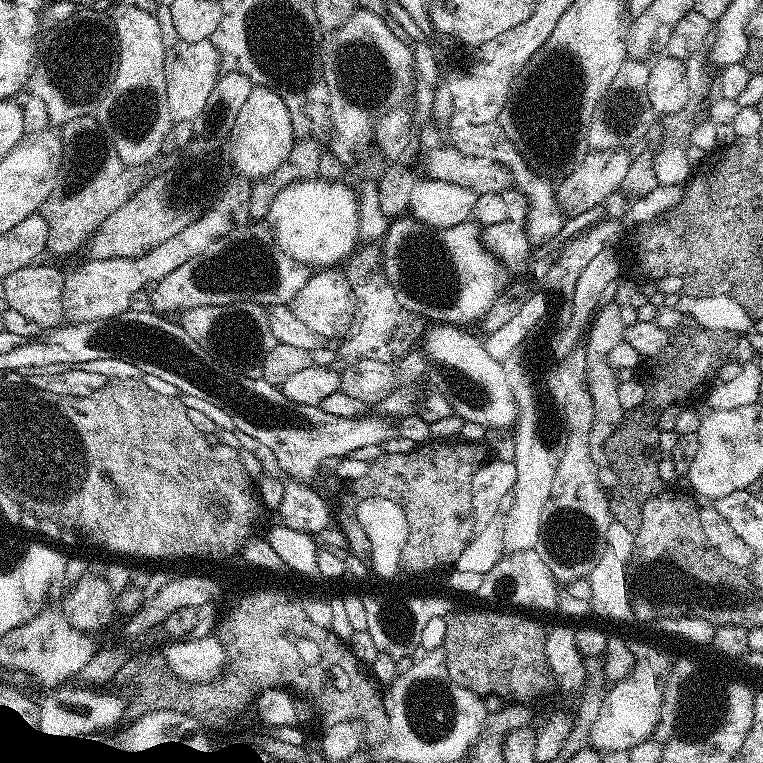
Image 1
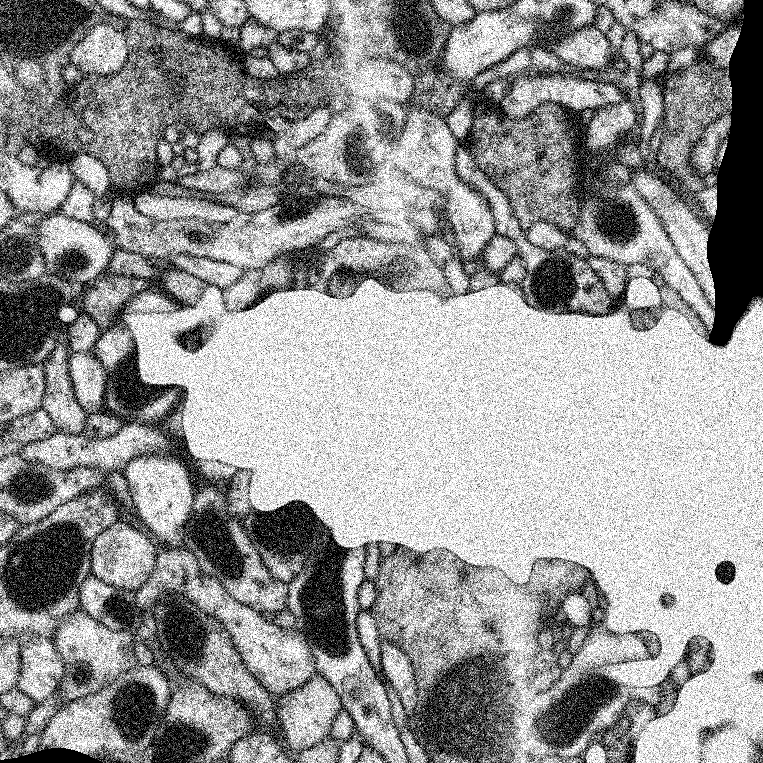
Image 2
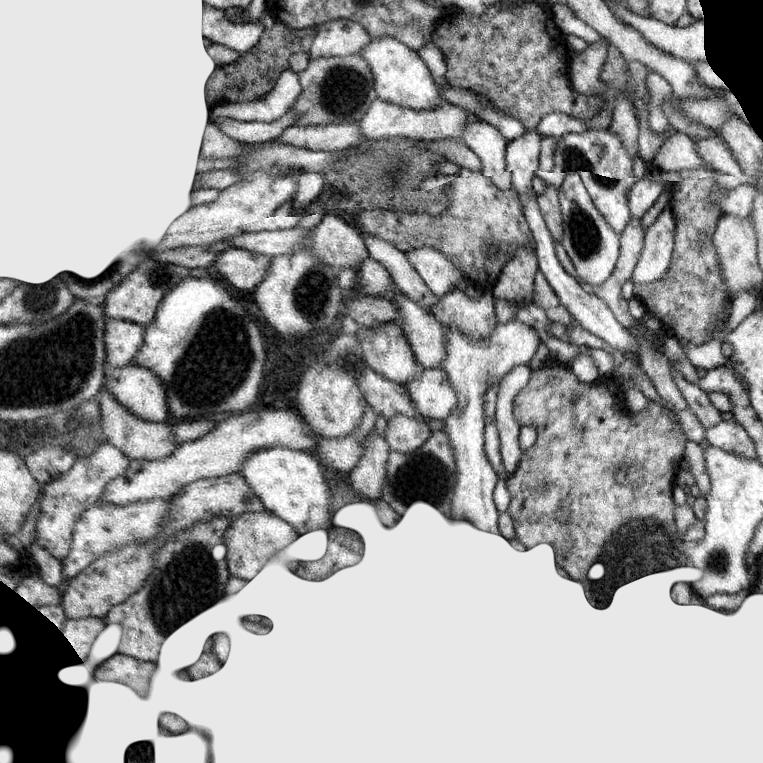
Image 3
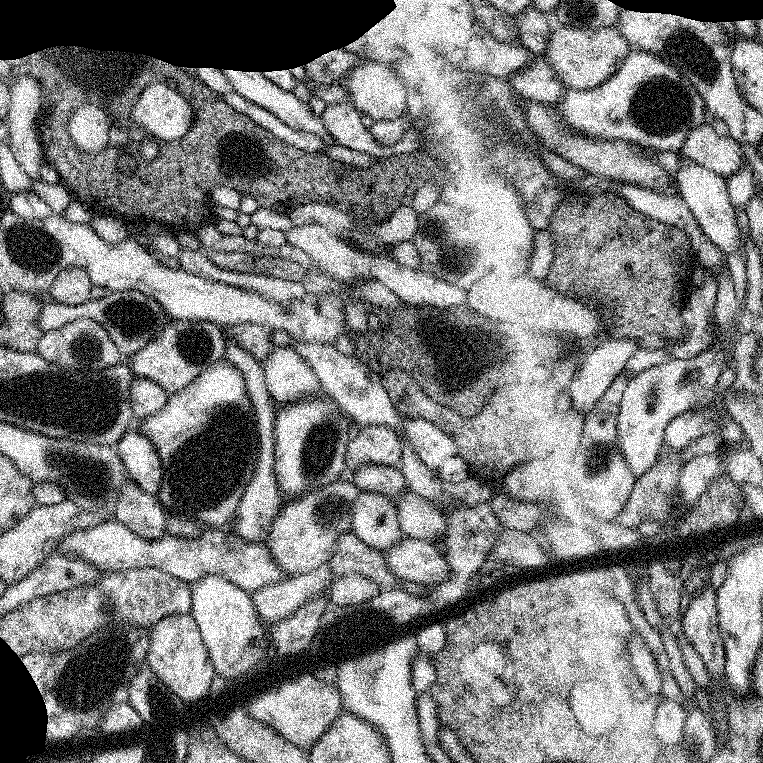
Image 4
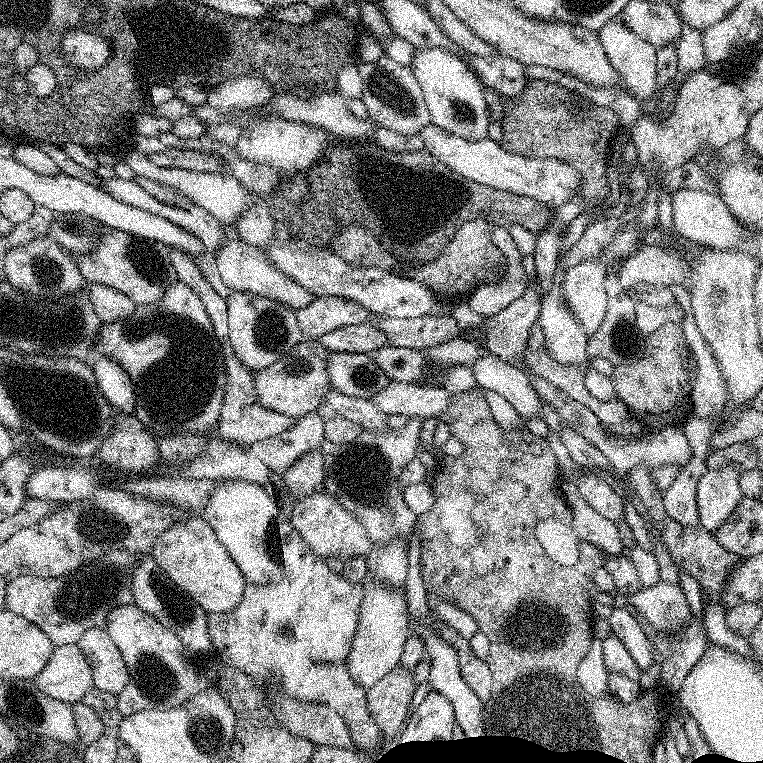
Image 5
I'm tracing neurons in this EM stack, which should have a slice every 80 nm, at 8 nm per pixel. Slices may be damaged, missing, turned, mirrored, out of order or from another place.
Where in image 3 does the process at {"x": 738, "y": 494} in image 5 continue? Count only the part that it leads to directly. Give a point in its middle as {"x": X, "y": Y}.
{"x": 756, "y": 357}

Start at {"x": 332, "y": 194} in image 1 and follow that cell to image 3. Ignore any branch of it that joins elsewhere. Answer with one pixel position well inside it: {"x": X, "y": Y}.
{"x": 292, "y": 484}

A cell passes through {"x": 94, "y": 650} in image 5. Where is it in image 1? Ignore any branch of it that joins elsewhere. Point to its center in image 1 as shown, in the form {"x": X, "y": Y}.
{"x": 192, "y": 20}

